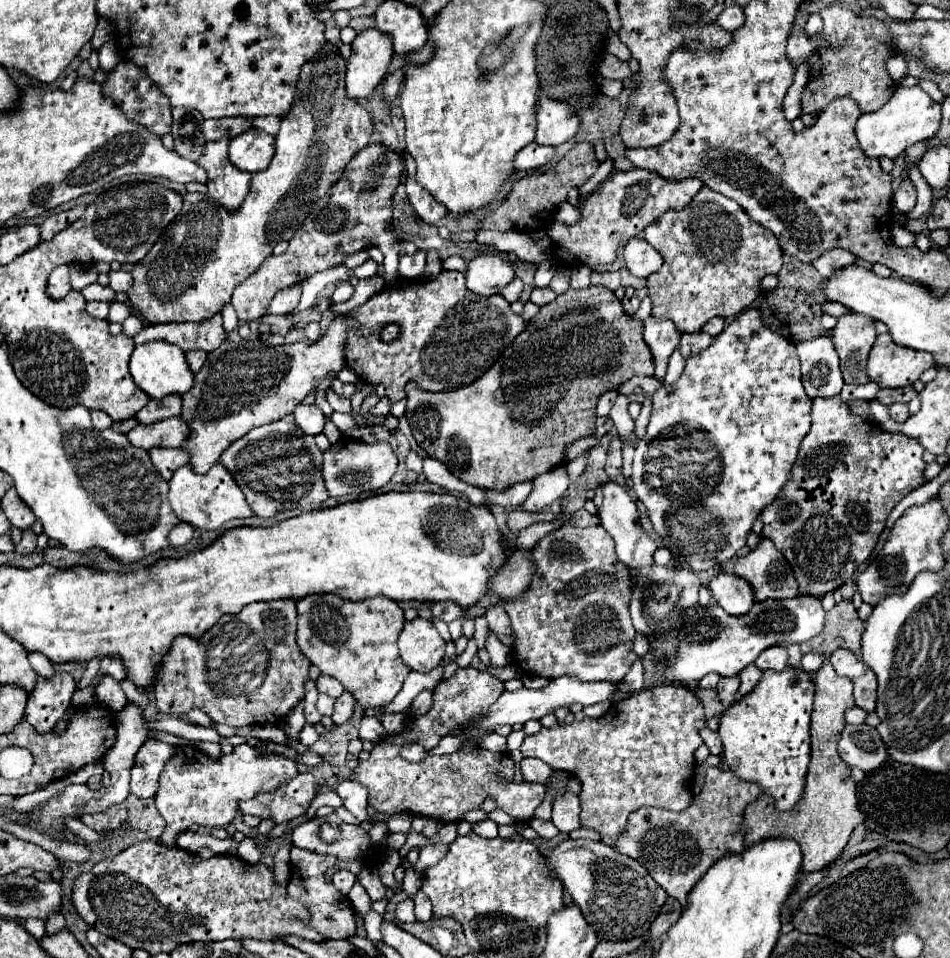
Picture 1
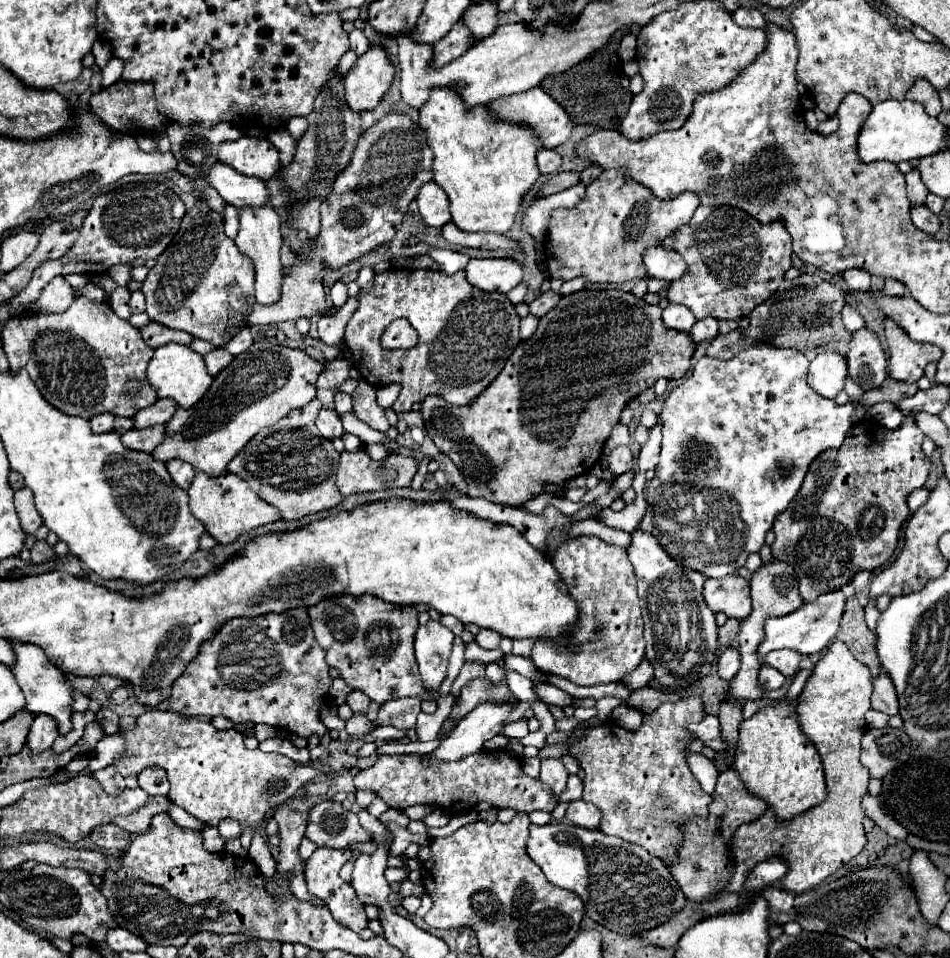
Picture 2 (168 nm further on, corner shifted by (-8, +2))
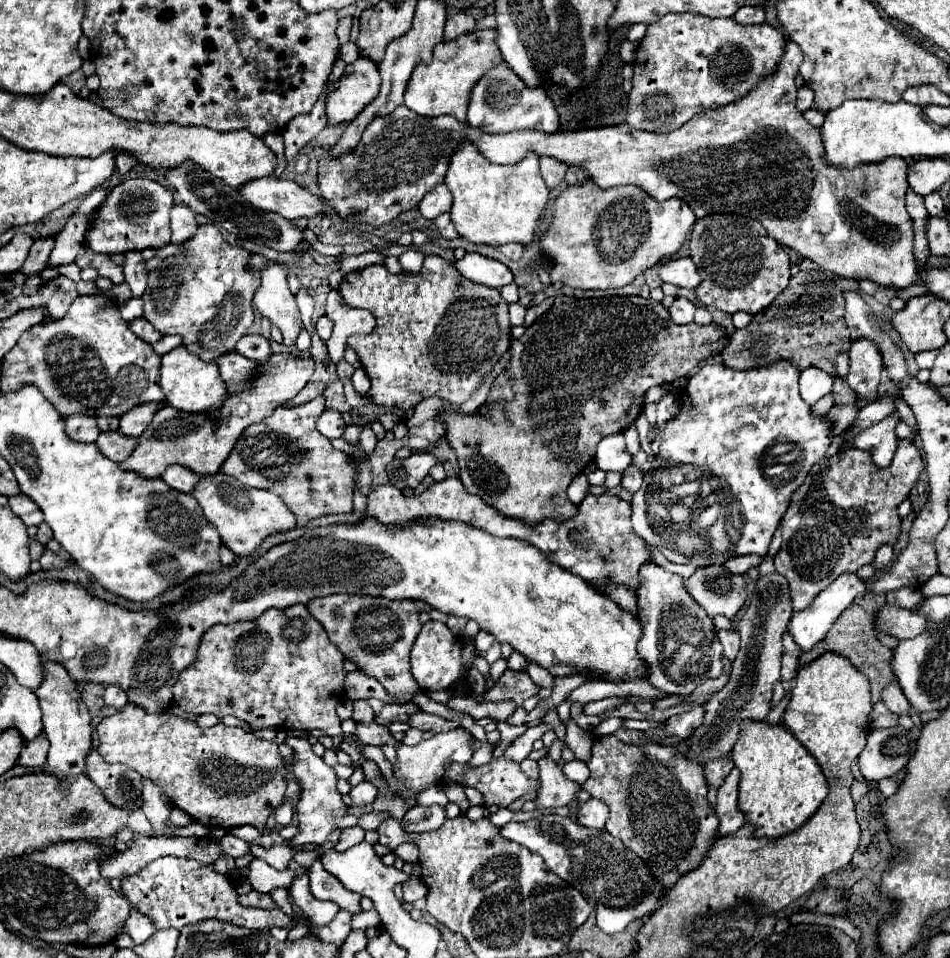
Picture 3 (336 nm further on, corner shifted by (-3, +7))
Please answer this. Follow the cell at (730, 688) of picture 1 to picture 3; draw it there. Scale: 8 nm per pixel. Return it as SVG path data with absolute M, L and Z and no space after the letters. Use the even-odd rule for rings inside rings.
M721 757L721 759L713 759L709 761L703 771L705 771L705 777L707 777L707 783L711 787L721 787L721 783L725 781L725 775L729 775L729 771L733 769L733 763L731 763L731 757Z

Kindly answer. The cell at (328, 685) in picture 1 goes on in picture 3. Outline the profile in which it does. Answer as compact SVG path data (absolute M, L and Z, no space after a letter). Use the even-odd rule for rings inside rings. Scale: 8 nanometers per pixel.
M355 701L355 709L353 709L353 719L357 723L373 723L375 721L375 715L373 715L373 709L367 701Z

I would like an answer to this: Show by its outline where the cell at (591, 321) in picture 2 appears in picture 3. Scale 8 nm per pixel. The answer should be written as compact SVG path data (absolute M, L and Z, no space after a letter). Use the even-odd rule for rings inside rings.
M631 295L631 297L609 297L609 299L555 297L553 307L545 315L541 315L541 319L537 319L529 329L525 329L521 339L513 341L511 363L495 379L495 385L489 391L489 399L487 399L483 411L481 413L469 413L469 415L443 411L439 415L447 423L447 441L451 443L451 447L457 453L461 483L465 485L465 489L471 495L481 497L489 507L495 507L501 515L513 517L513 519L521 519L521 521L525 521L529 525L541 523L543 519L557 519L559 523L561 523L561 519L571 519L573 515L577 515L577 505L569 501L567 487L571 485L573 477L583 473L583 469L589 463L593 463L593 455L595 455L597 443L603 437L607 437L611 433L625 431L627 427L631 427L635 423L635 419L643 411L643 399L645 399L645 393L647 393L649 387L671 383L677 377L689 375L701 361L709 359L711 355L717 355L717 351L721 351L721 347L725 347L727 341L729 341L729 333L725 331L723 325L717 325L717 323L709 323L709 325L697 325L697 323L675 325L669 319L669 311L661 303L657 303L653 299L643 299L643 297L637 297L637 295Z

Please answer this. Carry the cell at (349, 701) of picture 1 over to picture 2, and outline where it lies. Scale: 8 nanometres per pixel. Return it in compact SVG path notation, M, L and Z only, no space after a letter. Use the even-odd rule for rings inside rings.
M352 714L352 718L346 720L346 730L350 736L366 736L372 730L372 722L366 714Z

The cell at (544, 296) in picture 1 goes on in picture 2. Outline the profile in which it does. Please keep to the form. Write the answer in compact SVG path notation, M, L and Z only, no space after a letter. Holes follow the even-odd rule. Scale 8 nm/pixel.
M548 290L548 292L542 292L532 304L530 304L530 314L534 314L534 316L544 316L548 310L552 310L556 304L558 304L558 300L560 300L562 296L558 294L558 292L552 292L552 290Z

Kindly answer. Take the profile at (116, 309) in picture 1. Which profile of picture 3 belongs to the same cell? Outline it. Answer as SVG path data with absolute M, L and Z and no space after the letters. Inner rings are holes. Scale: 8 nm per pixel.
M141 251L125 253L123 274L127 285L133 291L133 297L141 297L147 287L147 269L145 269L145 259L141 257Z

